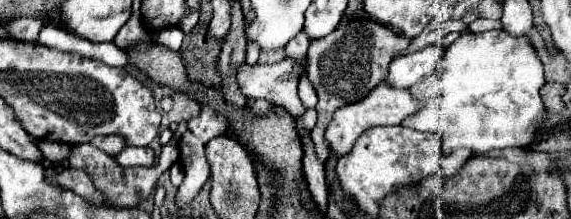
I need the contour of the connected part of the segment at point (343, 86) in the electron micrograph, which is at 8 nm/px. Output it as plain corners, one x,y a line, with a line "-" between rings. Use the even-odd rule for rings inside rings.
363,17
341,23
327,37
311,41
309,53
307,53
309,55
307,75
319,97
317,127
313,129
311,139
315,145
317,159
321,163
327,163
327,159
329,159
329,149
323,139
323,133
333,117
333,111
343,105
363,99
373,87
377,87
389,73
389,63
393,59
393,53
405,49
409,43
411,43
409,39
397,35
393,29
381,25
373,19
363,19

